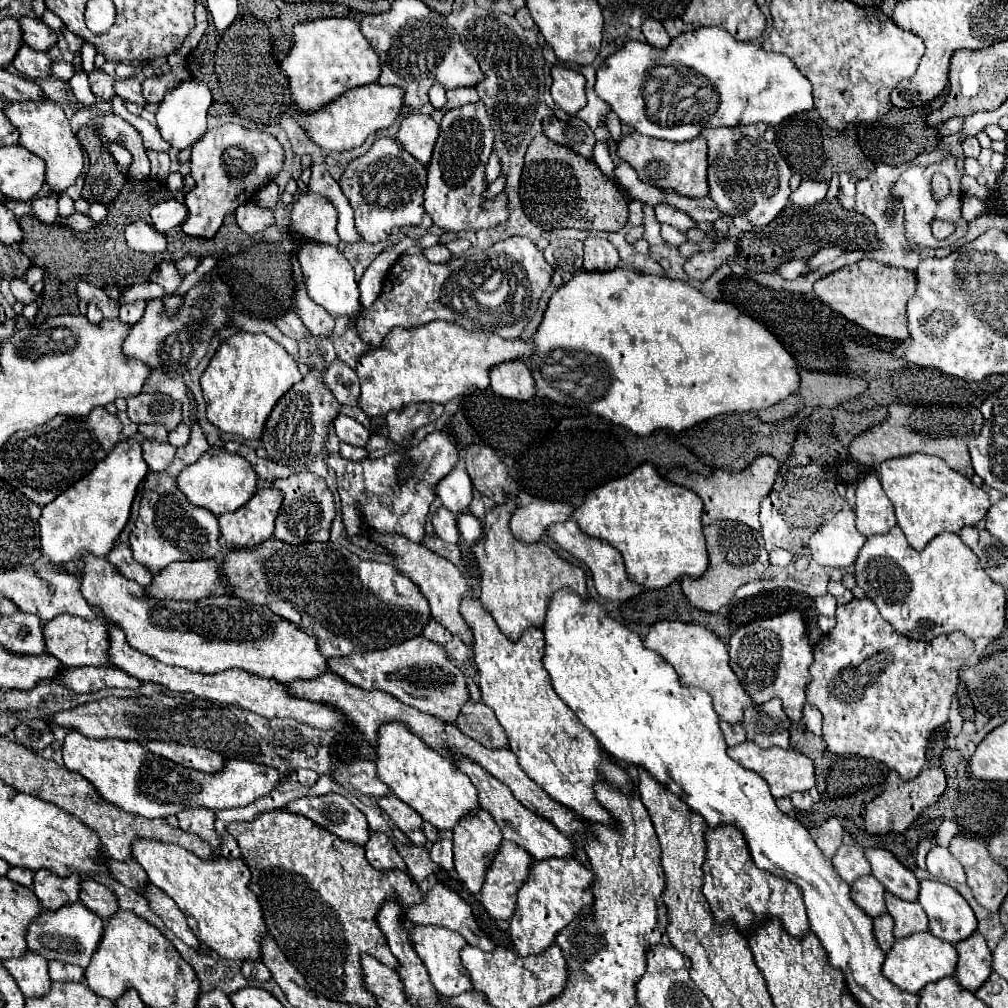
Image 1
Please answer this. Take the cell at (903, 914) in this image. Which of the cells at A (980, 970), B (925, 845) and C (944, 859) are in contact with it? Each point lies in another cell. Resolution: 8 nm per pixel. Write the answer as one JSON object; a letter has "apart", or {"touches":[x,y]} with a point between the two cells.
{"A":"apart","B":"apart","C":"apart"}

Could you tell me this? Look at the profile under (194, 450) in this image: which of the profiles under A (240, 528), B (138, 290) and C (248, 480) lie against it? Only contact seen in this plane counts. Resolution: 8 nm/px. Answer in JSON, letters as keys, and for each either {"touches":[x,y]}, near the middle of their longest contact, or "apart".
{"A":{"touches":[219,532]},"B":"apart","C":{"touches":[184,493]}}

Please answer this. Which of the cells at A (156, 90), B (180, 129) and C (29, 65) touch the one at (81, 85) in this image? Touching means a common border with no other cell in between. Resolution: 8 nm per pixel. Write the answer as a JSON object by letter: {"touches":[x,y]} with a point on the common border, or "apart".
{"A":"apart","B":"apart","C":"apart"}

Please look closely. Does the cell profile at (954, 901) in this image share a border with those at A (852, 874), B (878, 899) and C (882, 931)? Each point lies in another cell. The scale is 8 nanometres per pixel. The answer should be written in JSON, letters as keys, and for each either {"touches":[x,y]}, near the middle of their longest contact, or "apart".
{"A":"apart","B":"apart","C":"apart"}

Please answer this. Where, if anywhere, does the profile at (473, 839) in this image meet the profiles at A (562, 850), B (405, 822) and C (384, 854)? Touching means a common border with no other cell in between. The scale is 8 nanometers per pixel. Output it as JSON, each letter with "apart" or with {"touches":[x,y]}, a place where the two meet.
{"A":{"touches":[495,821]},"B":"apart","C":"apart"}

